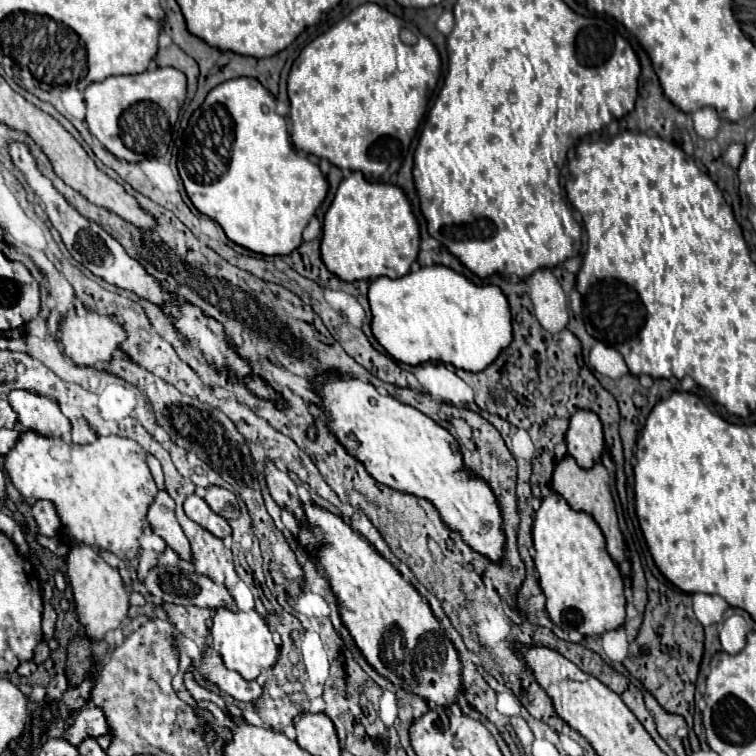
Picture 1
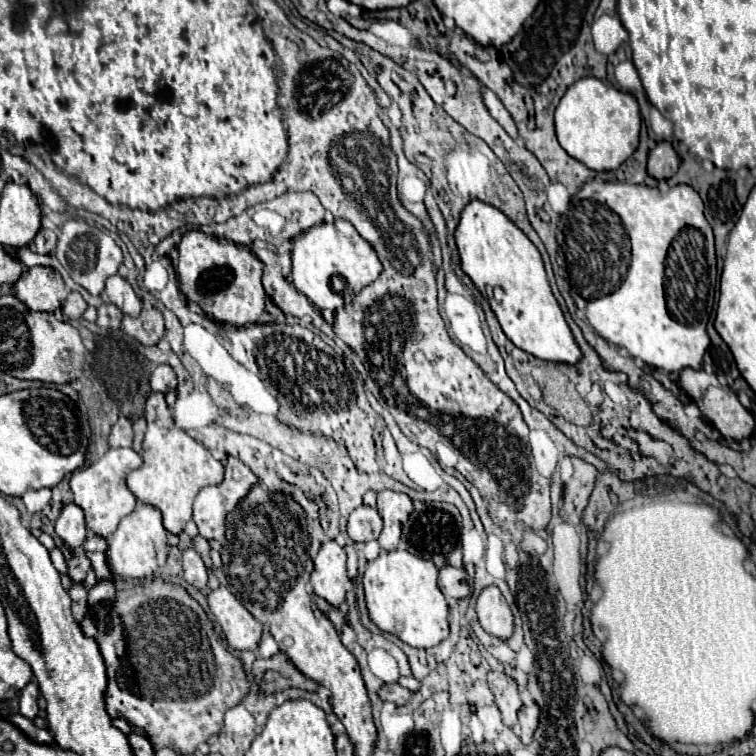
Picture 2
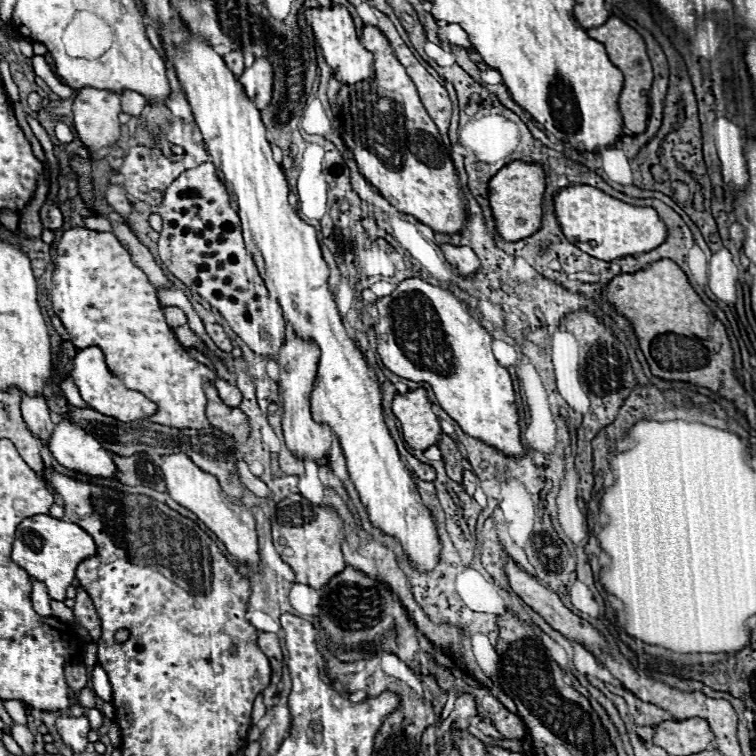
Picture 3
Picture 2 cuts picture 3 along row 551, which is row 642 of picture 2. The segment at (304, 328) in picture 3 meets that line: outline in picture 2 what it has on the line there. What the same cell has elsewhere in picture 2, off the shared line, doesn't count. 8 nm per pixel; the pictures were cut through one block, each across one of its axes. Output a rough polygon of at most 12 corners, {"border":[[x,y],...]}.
{"border":[[382,550],[362,584],[370,620],[414,648],[448,636],[432,562]]}

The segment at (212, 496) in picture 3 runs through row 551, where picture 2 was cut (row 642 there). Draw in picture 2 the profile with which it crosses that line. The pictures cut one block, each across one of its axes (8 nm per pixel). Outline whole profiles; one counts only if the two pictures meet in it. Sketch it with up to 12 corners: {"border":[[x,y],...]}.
{"border":[[220,586],[208,606],[232,650],[254,650],[262,624]]}

